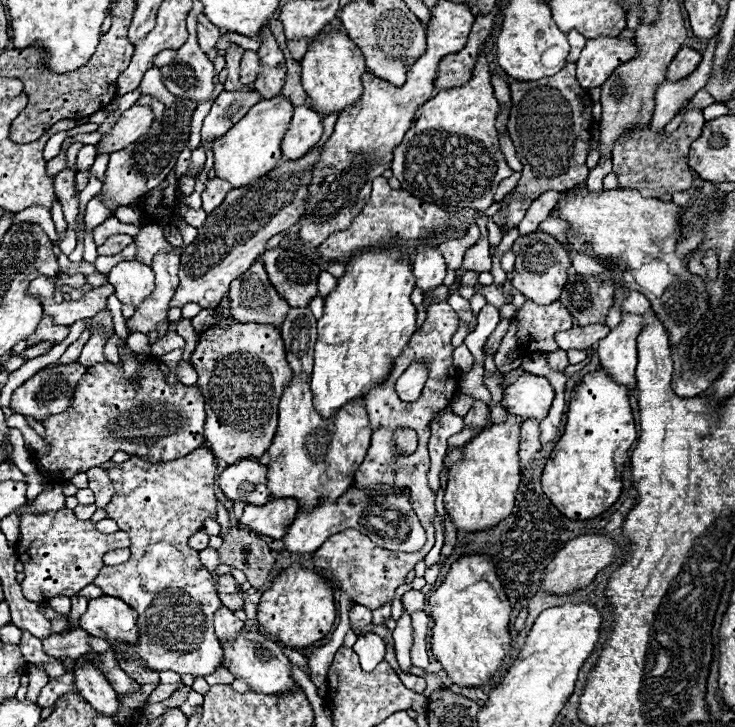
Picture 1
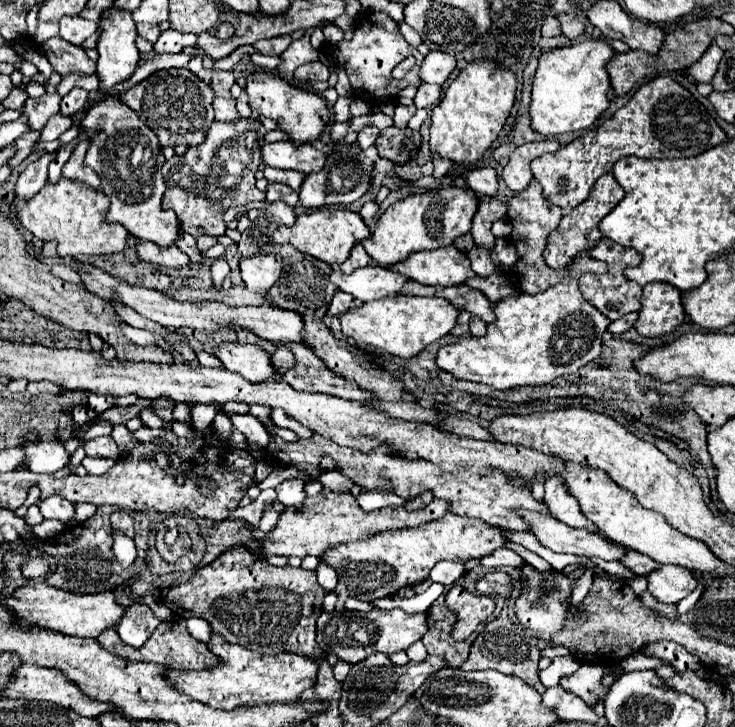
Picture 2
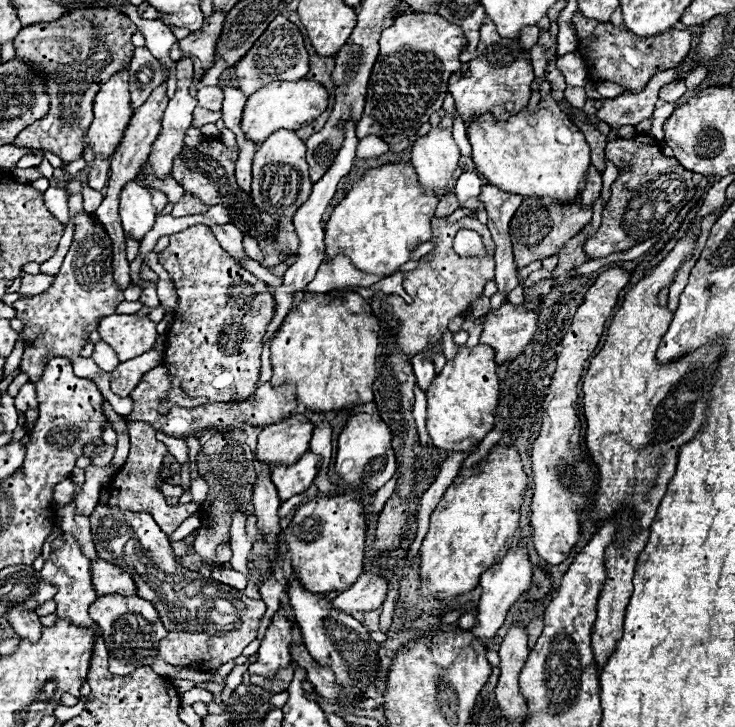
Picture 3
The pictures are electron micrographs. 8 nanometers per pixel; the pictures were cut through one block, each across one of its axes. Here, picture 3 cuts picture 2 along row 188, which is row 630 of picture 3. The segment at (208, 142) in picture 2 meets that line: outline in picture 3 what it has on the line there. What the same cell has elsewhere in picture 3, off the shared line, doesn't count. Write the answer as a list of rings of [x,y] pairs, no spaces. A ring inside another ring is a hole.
[[[98,504],[90,514],[90,522],[92,542],[98,556],[124,568],[124,572],[132,576],[138,594],[146,600],[152,600],[152,604],[156,604],[160,610],[168,636],[160,640],[158,658],[176,668],[188,666],[196,670],[212,670],[238,658],[242,650],[256,638],[260,620],[266,614],[264,600],[248,598],[230,586],[224,586],[212,578],[202,576],[200,572],[176,564],[176,556],[172,554],[166,534],[158,528],[150,514],[120,510],[110,504]],[[220,598],[236,606],[236,612],[230,614],[232,620],[228,620],[228,628],[218,626],[210,618],[210,610]]]

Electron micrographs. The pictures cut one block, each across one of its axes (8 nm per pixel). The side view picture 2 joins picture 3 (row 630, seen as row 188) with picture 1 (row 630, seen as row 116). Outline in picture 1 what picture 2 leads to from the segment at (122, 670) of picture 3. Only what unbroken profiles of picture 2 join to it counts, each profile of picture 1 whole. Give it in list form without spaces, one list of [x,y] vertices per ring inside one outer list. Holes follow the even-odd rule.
[[[100,596],[90,600],[88,610],[80,618],[80,628],[90,636],[136,644],[140,638],[136,622],[138,614],[126,602],[114,596]]]

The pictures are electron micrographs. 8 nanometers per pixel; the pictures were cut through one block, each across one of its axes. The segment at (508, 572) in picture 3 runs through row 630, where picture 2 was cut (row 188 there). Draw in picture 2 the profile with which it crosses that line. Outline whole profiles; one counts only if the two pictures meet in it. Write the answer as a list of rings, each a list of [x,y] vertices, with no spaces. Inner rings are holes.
[[[474,168],[466,174],[466,184],[478,194],[494,196],[498,190],[496,170],[494,168]]]

